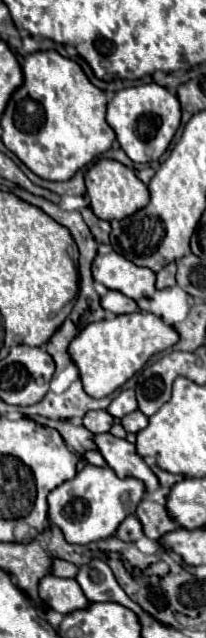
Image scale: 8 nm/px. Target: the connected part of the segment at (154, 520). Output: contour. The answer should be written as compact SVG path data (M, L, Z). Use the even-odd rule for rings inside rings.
M147 499L141 501L141 505L137 507L135 515L143 525L143 533L149 539L155 539L155 541L159 541L165 533L171 533L171 531L175 531L179 527L175 521L169 521L163 505L151 503Z

